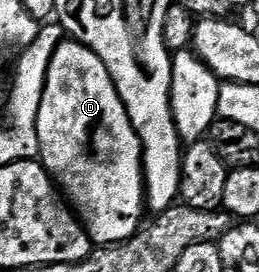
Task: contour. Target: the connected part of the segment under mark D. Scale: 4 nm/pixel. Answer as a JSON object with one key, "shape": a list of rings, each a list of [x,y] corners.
{"shape":[[[65,39],[57,51],[53,51],[35,135],[39,138],[38,160],[43,162],[52,181],[69,198],[69,204],[82,223],[83,230],[91,236],[96,246],[120,245],[139,232],[145,214],[143,144],[139,142],[137,131],[117,95],[105,63],[80,41]]]}

